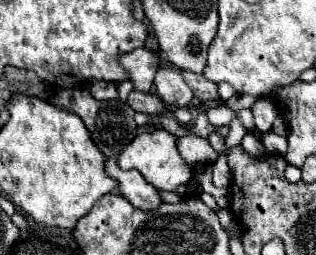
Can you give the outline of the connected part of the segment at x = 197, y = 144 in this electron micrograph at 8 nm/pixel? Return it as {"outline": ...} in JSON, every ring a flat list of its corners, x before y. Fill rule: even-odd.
{"outline":[[187,134,177,138,177,148,191,168,195,168,197,164,209,164,209,162,213,164,219,158,219,152,213,150,209,140,197,134]]}

